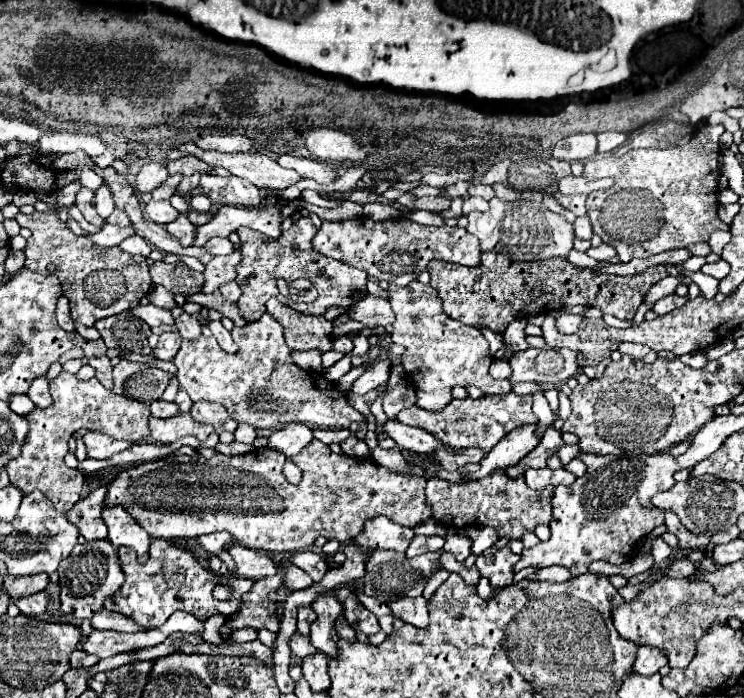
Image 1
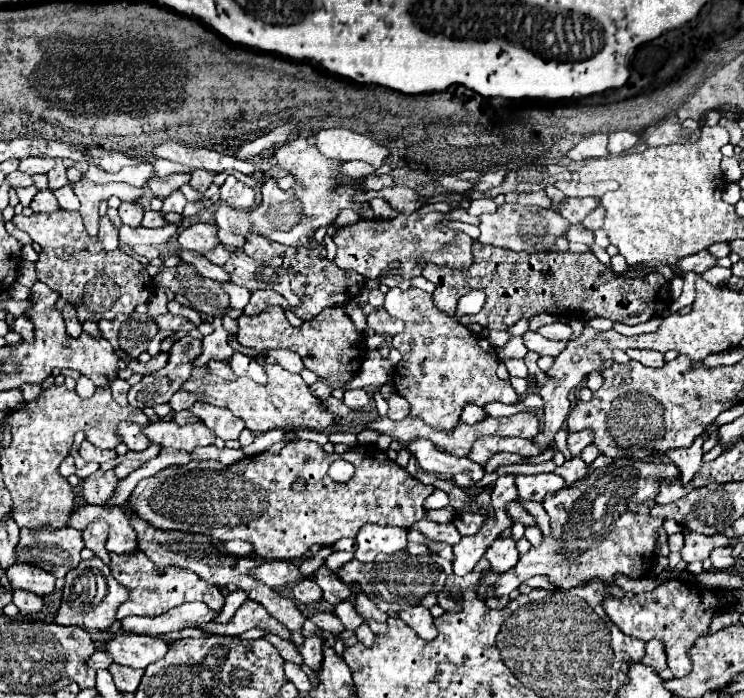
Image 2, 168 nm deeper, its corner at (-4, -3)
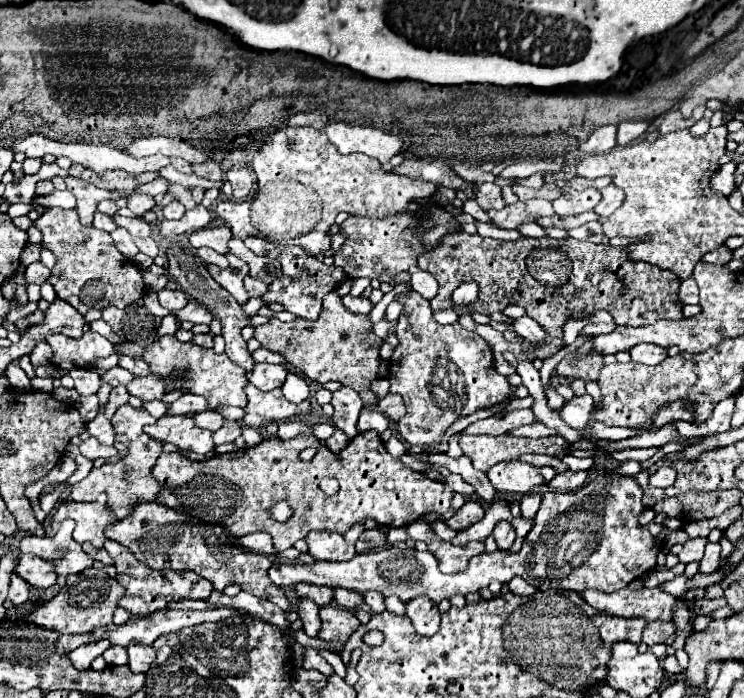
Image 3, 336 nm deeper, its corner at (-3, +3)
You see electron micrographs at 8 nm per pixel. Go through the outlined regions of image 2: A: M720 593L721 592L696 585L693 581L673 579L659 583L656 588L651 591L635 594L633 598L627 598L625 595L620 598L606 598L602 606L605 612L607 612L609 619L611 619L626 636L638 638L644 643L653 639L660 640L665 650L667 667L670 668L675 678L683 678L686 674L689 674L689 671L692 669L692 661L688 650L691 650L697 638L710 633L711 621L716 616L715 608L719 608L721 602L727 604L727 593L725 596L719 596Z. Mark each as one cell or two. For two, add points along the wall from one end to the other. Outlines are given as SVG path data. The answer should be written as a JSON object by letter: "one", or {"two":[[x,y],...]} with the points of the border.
{"A":"one"}

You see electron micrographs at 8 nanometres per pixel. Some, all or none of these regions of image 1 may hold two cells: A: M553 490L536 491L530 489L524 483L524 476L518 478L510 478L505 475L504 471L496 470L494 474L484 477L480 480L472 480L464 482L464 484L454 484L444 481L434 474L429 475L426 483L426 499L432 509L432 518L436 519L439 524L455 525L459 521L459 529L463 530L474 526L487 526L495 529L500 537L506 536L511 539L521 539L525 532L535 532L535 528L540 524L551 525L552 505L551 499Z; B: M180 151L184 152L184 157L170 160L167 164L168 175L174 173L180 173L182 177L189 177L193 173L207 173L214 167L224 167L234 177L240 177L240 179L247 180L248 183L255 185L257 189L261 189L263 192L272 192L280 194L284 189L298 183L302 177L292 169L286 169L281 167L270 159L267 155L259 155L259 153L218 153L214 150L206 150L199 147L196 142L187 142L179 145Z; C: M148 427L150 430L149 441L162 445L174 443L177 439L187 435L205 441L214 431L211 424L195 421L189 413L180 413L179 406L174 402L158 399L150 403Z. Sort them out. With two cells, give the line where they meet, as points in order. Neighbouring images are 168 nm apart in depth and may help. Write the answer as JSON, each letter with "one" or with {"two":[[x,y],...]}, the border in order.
{"A":"one","B":{"two":[[185,155],[187,153],[191,154],[203,160],[211,168]]},"C":{"two":[[179,413],[168,417],[151,416]]}}

